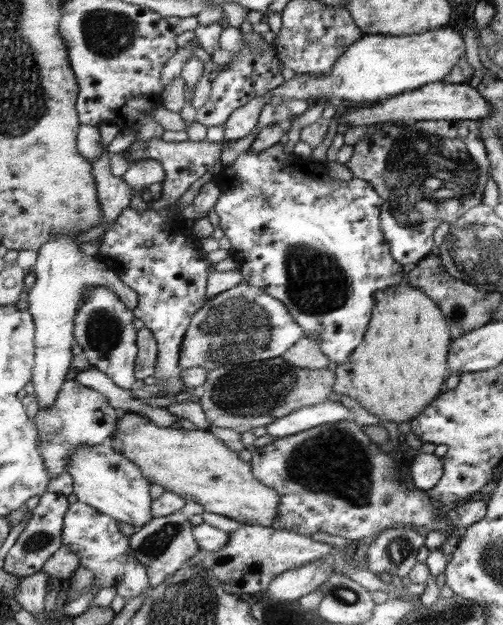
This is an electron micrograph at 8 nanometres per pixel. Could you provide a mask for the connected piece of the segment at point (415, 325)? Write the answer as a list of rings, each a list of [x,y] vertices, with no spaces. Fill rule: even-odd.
[[[406,280],[384,291],[376,291],[374,296],[375,305],[363,341],[344,364],[337,366],[334,391],[339,395],[350,396],[370,414],[398,425],[423,414],[425,408],[436,400],[436,396],[444,392],[452,341],[450,324],[438,303],[424,291],[410,286]]]

